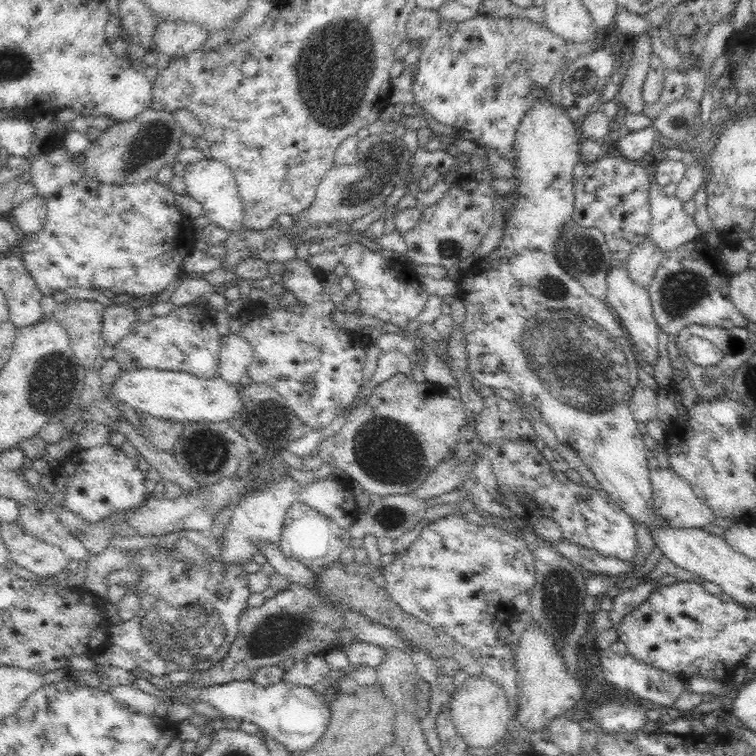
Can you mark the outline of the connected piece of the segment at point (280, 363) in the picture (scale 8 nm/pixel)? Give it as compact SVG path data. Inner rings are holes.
M294 259L284 261L280 268L283 279L280 280L286 290L292 292L295 301L299 302L301 313L294 313L288 309L264 308L260 316L252 320L243 321L239 333L243 340L249 342L253 348L252 362L247 368L247 376L255 384L268 383L276 389L276 393L284 398L292 413L298 417L307 430L318 431L332 423L357 398L360 386L363 384L363 368L366 362L366 347L364 337L360 330L342 331L330 321L330 314L336 311L328 292L324 291L322 281L325 275L320 270L310 267L307 259Z

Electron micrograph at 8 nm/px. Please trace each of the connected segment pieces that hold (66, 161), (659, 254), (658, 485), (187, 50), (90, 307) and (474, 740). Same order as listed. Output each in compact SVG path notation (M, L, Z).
M64 145L54 146L39 154L30 164L30 184L46 200L45 225L34 234L22 237L18 252L36 286L48 298L66 288L108 288L115 294L157 294L183 268L183 260L200 242L191 221L176 206L176 193L169 185L162 185L156 177L147 181L123 185L98 182L87 176L79 154L70 153Z
M648 238L632 249L625 263L628 276L642 288L648 288L665 253Z
M650 464L655 518L664 519L670 527L698 528L713 524L714 512L698 499L690 483L670 467Z
M162 21L156 26L152 51L172 58L185 56L202 48L211 34L198 23Z
M71 299L57 303L52 316L68 333L76 359L84 369L99 370L105 364L101 335L105 306L94 300Z
M484 674L468 676L466 681L456 688L449 699L452 720L456 732L470 747L490 748L507 735L512 720L508 706L508 697L502 687Z

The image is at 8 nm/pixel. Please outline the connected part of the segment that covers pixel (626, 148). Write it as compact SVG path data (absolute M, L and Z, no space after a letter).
M646 127L639 131L629 131L623 137L614 136L616 145L622 157L636 161L644 158L657 146L657 130L653 127Z

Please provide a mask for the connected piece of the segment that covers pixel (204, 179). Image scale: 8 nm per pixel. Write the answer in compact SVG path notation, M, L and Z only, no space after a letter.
M214 159L199 160L196 164L186 166L182 178L186 185L185 194L192 196L194 200L202 204L202 212L210 223L217 223L220 228L229 232L243 228L244 209L242 208L242 199L238 192L234 174L227 164Z

